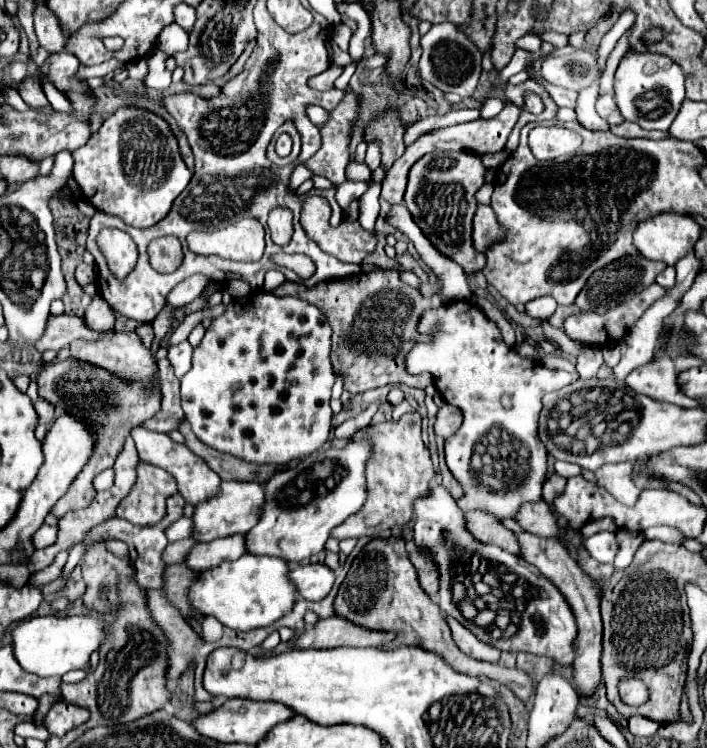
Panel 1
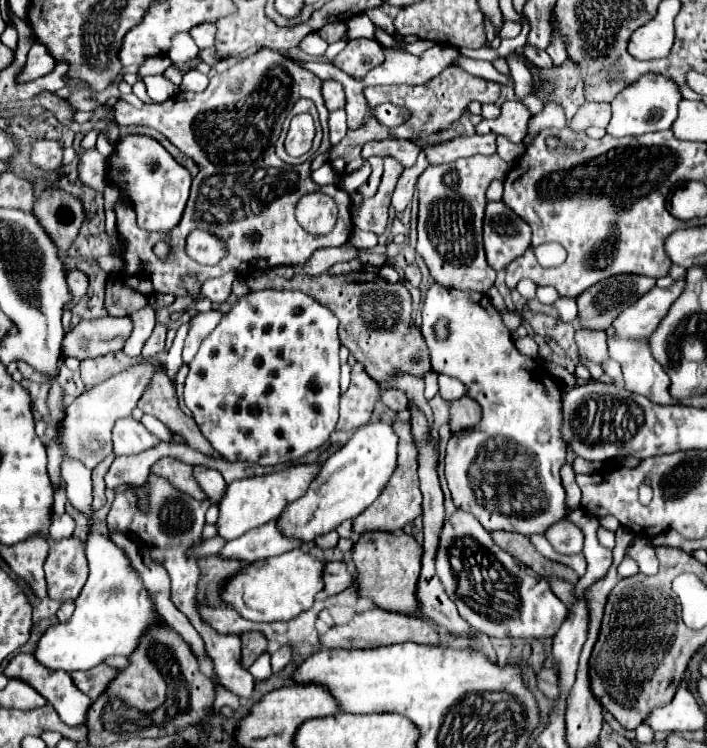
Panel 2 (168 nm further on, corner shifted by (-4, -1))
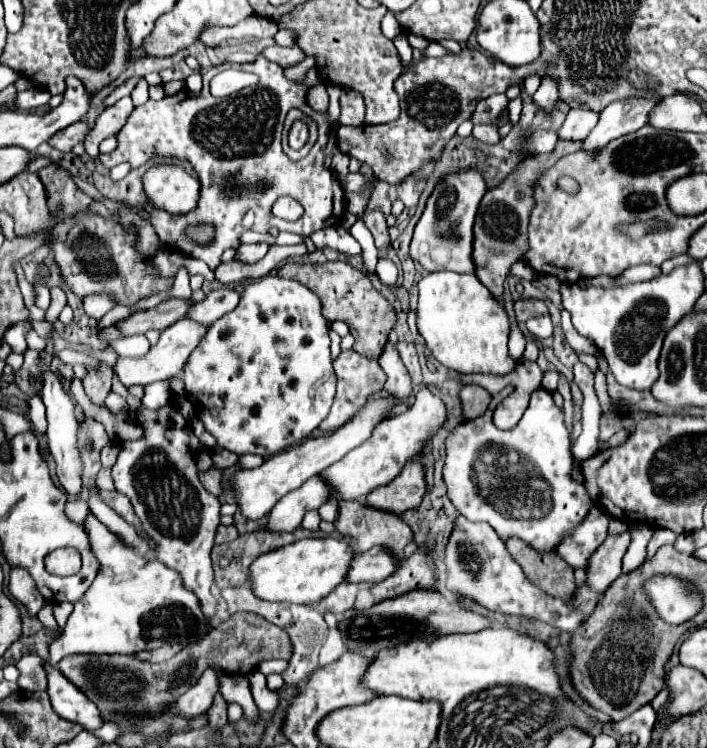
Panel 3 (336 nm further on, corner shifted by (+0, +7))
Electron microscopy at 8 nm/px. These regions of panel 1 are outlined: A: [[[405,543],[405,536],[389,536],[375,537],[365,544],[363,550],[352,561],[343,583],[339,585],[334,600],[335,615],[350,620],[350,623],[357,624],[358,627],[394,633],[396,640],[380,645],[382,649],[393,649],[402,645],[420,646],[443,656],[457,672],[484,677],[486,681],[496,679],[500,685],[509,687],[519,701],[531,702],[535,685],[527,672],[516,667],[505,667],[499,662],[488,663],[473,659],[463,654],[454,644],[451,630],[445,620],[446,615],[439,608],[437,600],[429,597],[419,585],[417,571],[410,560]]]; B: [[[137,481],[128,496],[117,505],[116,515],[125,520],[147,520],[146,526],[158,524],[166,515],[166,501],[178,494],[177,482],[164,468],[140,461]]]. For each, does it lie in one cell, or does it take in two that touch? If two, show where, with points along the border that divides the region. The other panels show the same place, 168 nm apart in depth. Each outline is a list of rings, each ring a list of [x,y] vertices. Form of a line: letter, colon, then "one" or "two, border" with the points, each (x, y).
A: one
B: one

